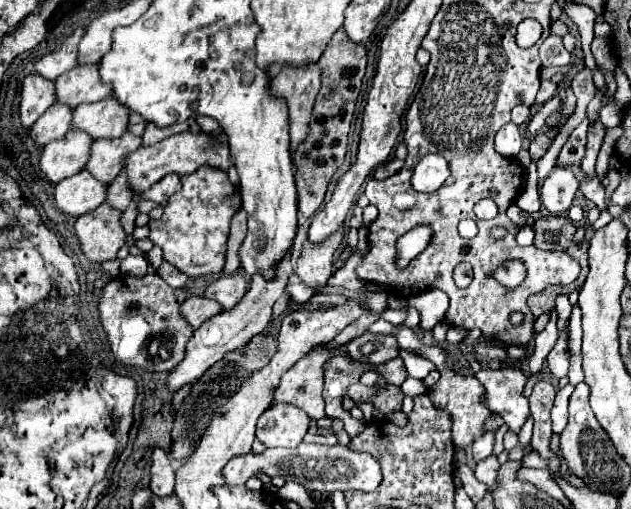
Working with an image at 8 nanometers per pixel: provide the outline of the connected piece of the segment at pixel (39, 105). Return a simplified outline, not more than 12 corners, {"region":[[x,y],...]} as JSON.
{"region":[[28,75],[20,121],[32,127],[56,103],[54,81]]}

